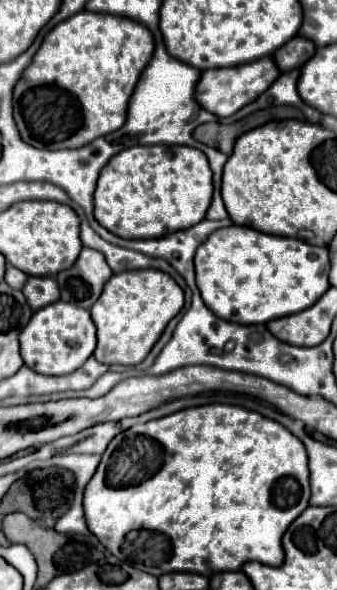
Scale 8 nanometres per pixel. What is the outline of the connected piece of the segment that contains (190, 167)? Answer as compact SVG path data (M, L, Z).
M136 145L114 155L100 171L94 193L94 217L122 239L152 239L200 223L210 201L212 169L200 149L184 145Z

